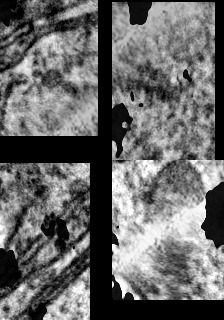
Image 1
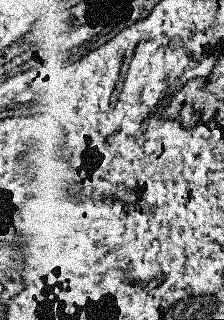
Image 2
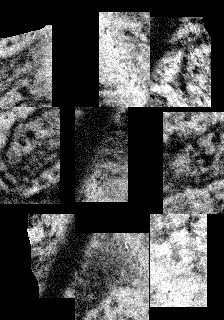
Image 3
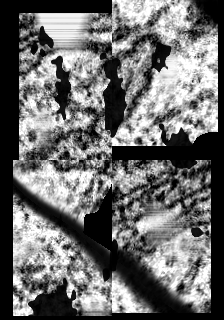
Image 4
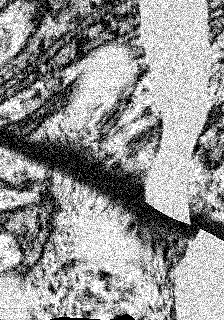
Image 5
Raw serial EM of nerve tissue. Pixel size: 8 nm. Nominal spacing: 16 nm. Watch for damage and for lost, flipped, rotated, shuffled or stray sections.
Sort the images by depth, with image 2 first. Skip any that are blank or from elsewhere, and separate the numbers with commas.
2, 1, 5, 4, 3

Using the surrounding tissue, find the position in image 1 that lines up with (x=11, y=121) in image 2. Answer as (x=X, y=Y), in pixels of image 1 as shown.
(x=130, y=161)

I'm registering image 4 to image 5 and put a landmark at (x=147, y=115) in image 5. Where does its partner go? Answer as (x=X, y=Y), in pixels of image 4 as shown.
(x=32, y=138)

